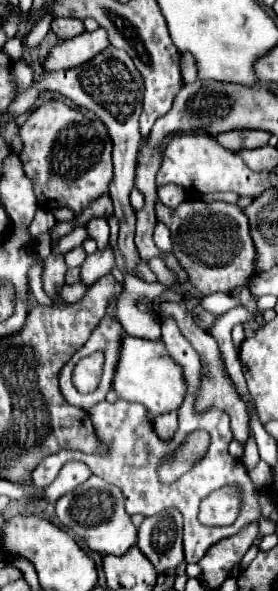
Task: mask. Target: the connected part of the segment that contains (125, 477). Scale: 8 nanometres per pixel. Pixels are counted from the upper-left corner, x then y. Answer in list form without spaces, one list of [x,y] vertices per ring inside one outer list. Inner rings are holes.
[[[174,319],[162,321],[162,341],[166,343],[168,353],[184,367],[184,375],[188,381],[188,395],[180,407],[180,427],[178,427],[176,435],[168,441],[160,439],[150,423],[148,411],[140,403],[130,403],[130,401],[122,401],[122,399],[118,399],[116,403],[102,401],[90,409],[90,417],[92,417],[96,435],[106,445],[106,453],[102,453],[102,455],[100,453],[92,453],[92,455],[72,453],[72,451],[52,453],[52,455],[44,457],[38,463],[38,467],[32,471],[32,481],[36,487],[48,487],[56,479],[56,475],[64,463],[74,461],[74,459],[84,461],[94,475],[98,475],[98,477],[106,479],[108,483],[114,483],[122,489],[128,515],[142,513],[148,517],[148,515],[156,515],[156,511],[178,509],[184,517],[184,557],[188,563],[198,563],[204,557],[204,553],[208,551],[208,547],[212,547],[220,539],[236,535],[244,525],[258,521],[260,507],[258,507],[258,499],[254,499],[256,487],[252,485],[244,465],[238,465],[238,461],[234,461],[228,453],[228,443],[232,441],[232,431],[230,431],[230,419],[228,419],[226,411],[222,411],[218,407],[210,407],[200,413],[194,409],[194,401],[196,401],[196,395],[198,395],[198,389],[202,383],[202,373],[204,373],[200,355],[194,351],[194,347],[188,343],[188,339],[180,333]],[[196,429],[206,429],[210,433],[210,447],[208,447],[206,455],[172,485],[160,483],[156,469],[160,467],[160,463],[170,459],[178,451],[180,443],[184,443],[184,439]],[[224,485],[238,487],[242,511],[240,511],[238,519],[228,527],[206,527],[198,521],[200,501]]]

